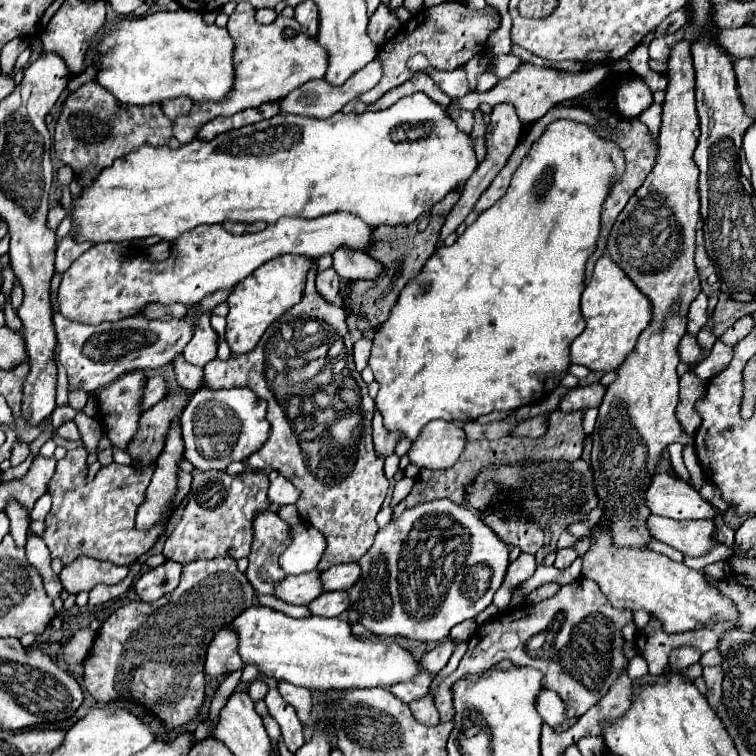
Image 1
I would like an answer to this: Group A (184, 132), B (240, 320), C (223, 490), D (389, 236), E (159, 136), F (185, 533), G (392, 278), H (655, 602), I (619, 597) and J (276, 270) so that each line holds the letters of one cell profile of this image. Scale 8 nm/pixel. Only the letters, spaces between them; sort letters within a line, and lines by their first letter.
A
B J
C F
D G
E
H I

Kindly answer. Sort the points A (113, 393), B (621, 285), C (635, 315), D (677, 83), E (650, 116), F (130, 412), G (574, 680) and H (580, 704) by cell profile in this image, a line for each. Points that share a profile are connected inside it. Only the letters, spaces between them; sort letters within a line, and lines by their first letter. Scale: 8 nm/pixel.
A F
B C
D
E
G H

